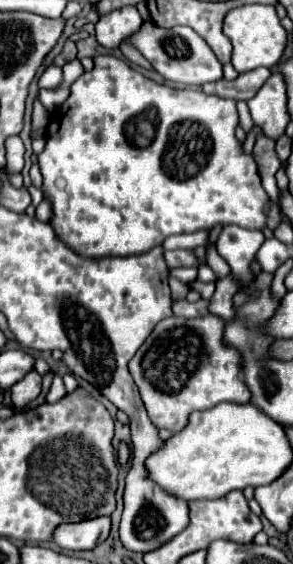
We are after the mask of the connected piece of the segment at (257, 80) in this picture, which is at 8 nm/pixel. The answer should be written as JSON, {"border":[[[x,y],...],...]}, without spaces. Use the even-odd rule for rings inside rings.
{"border":[[[265,67],[263,69],[253,69],[253,71],[247,71],[247,73],[241,73],[233,81],[219,79],[219,81],[213,81],[213,83],[205,83],[201,89],[205,93],[219,95],[219,97],[225,97],[225,99],[249,101],[261,89],[261,85],[267,81],[269,75],[271,75],[271,71],[265,69]]]}

